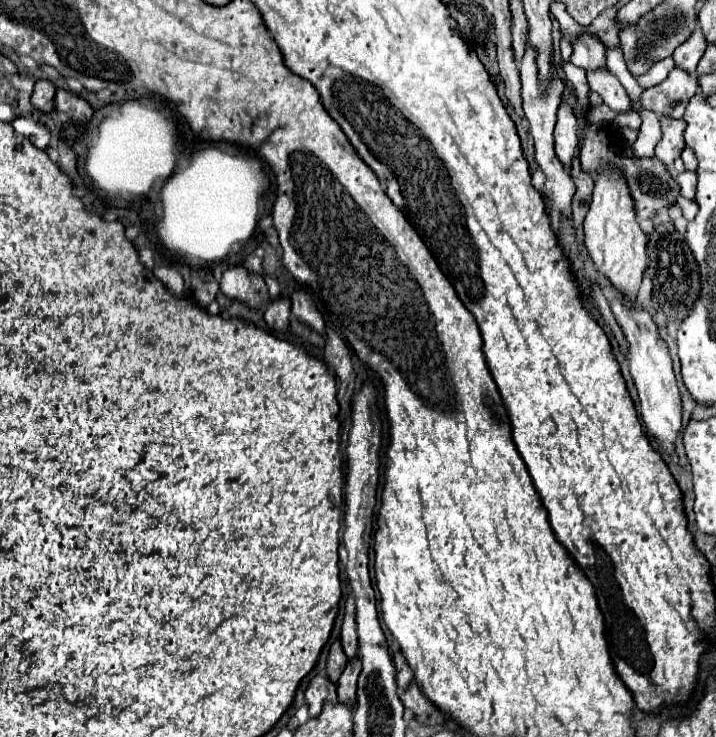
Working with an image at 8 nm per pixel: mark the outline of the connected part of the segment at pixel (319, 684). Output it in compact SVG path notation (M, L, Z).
M316 676L310 682L308 690L306 690L306 702L308 702L308 708L310 708L310 718L320 716L324 702L332 702L332 704L338 702L338 698L336 698L336 686L328 678Z

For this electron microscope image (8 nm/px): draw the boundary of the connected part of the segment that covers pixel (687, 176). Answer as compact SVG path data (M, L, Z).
M682 172L676 176L676 182L680 184L680 192L684 198L694 200L696 194L696 172Z

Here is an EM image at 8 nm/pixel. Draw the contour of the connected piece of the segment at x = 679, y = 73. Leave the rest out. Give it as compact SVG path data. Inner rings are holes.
M672 68L668 78L654 86L648 88L640 94L638 102L632 102L632 110L652 110L658 116L670 116L670 118L682 118L684 108L688 100L696 94L698 84L696 78L684 72L682 68Z

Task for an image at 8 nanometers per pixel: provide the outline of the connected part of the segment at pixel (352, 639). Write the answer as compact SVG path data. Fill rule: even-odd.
M350 594L346 602L346 614L344 614L344 624L342 624L342 648L348 660L354 660L358 656L358 636L356 636L356 610L354 610L354 598Z

